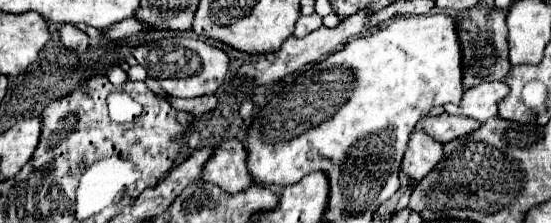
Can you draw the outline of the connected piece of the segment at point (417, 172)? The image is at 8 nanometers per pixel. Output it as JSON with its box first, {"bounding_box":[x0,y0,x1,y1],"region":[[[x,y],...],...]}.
{"bounding_box":[401,129,443,181],"region":[[[415,129],[409,139],[401,169],[415,181],[423,179],[443,157],[443,145],[433,141],[423,129]]]}

